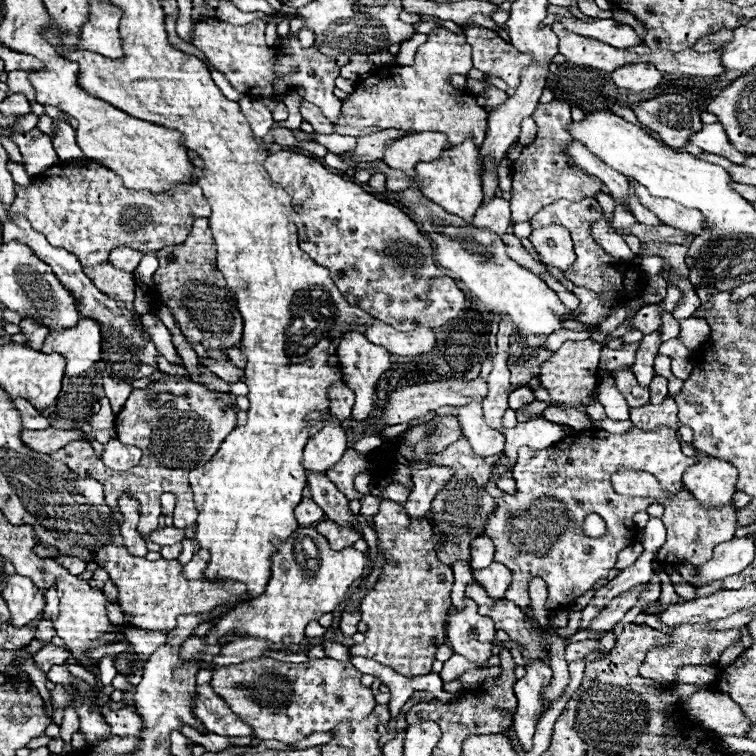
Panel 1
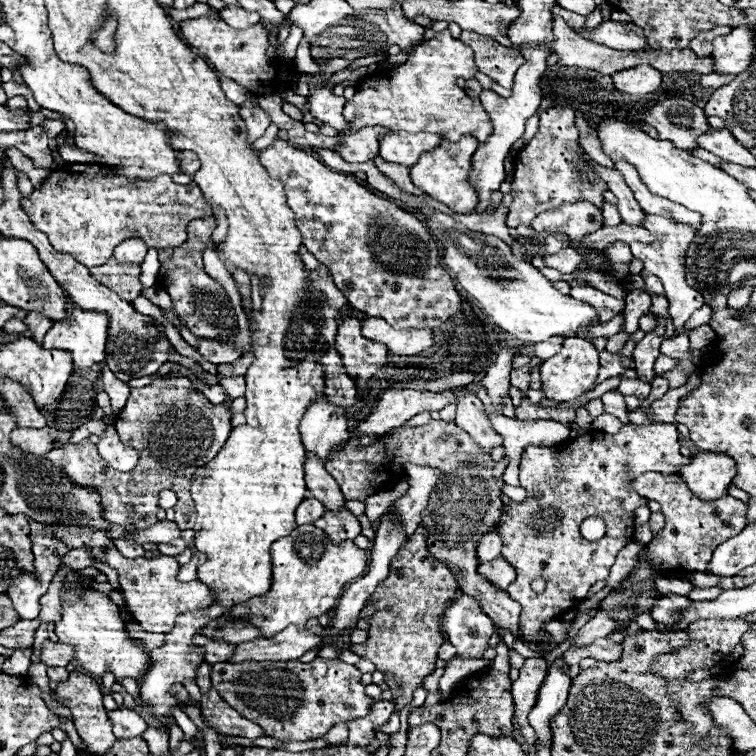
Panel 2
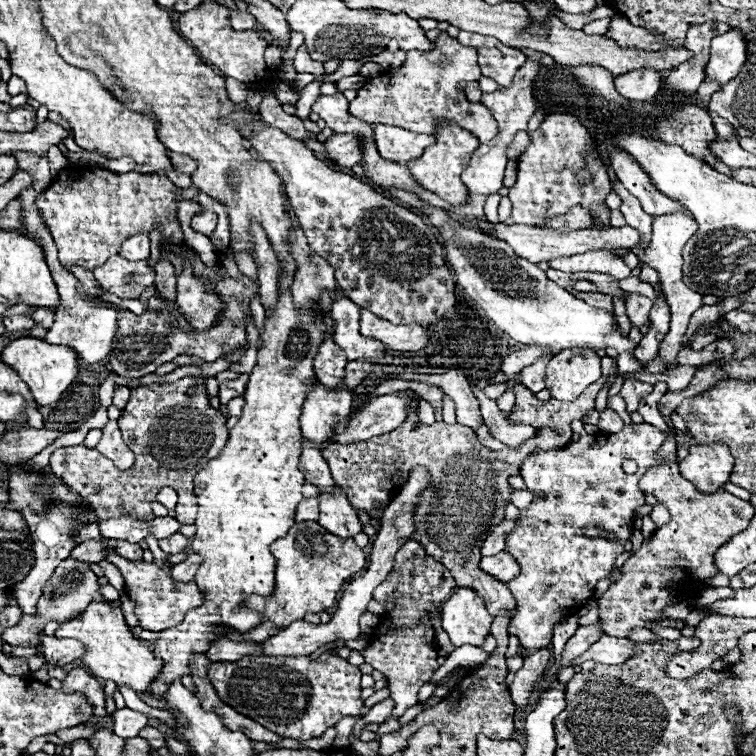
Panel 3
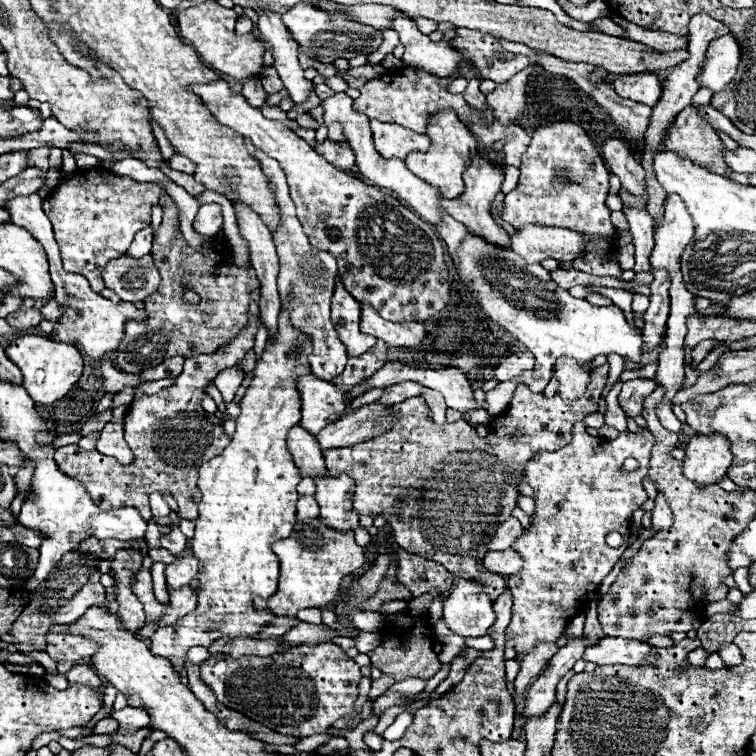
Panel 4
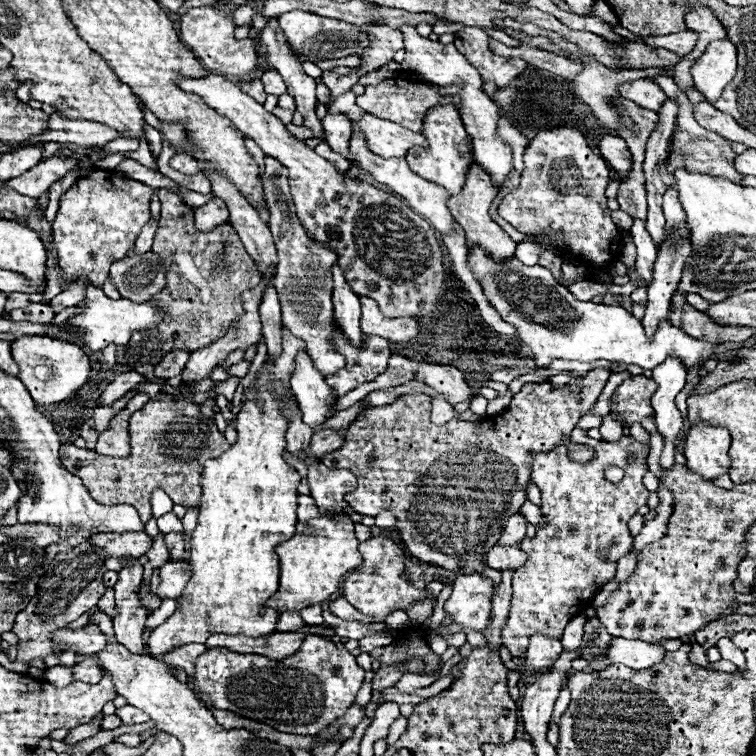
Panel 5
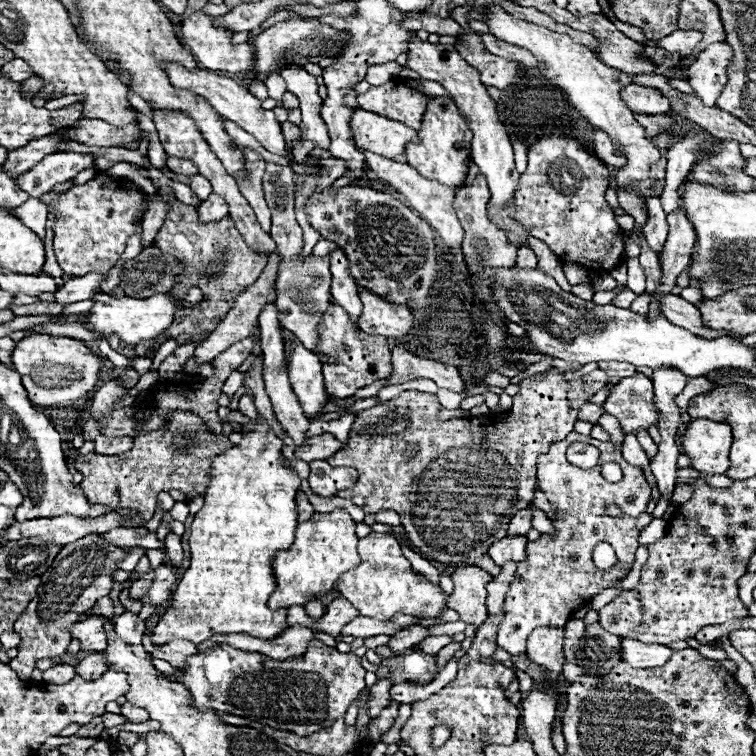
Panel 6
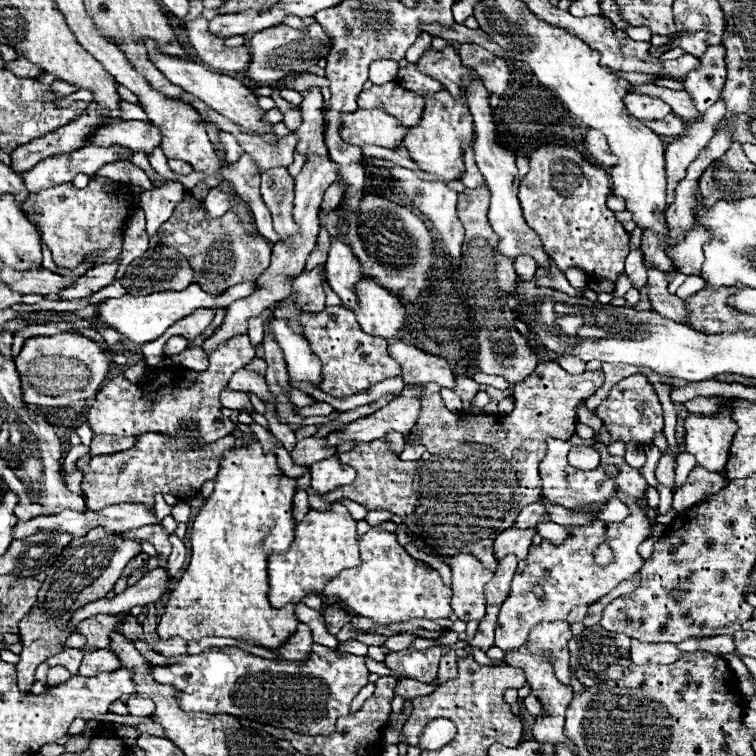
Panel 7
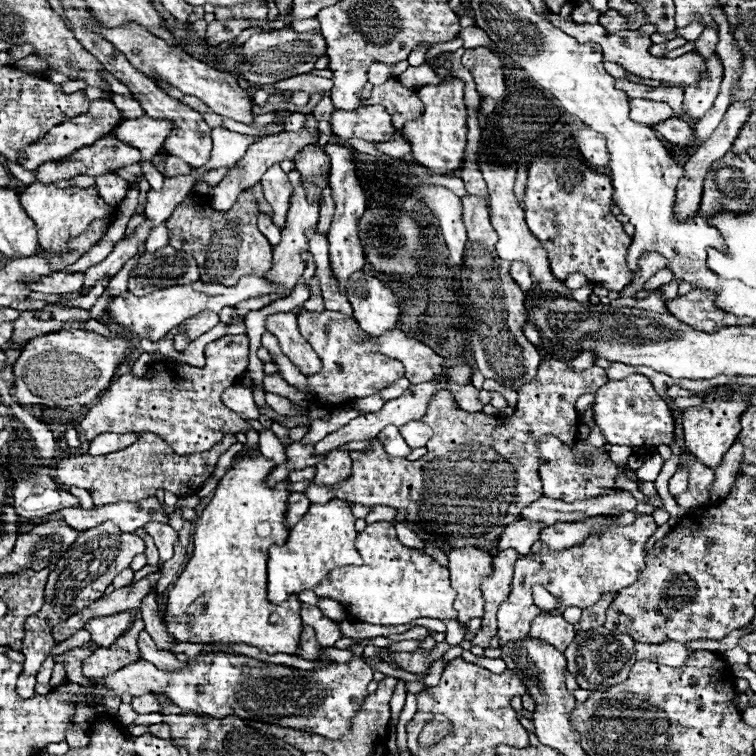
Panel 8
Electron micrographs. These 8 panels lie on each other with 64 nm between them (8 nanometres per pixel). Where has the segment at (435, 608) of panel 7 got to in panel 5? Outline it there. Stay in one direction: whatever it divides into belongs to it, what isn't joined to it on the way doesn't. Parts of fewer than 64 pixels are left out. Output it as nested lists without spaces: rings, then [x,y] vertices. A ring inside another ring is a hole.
[[[372,536],[364,542],[360,542],[358,546],[364,562],[358,570],[352,570],[346,580],[344,580],[344,596],[346,600],[358,608],[362,614],[370,616],[376,622],[386,620],[388,614],[392,614],[394,610],[408,610],[410,604],[426,600],[430,596],[430,590],[424,588],[416,588],[412,586],[412,580],[404,578],[404,552],[402,548],[384,536]]]

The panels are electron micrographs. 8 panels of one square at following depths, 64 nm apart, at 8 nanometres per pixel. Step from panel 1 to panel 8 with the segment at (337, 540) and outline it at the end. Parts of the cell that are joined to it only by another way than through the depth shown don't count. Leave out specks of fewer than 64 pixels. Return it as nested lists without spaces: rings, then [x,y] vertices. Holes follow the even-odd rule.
[[[332,450],[328,456],[316,464],[316,484],[338,484],[348,478],[350,472],[350,452],[348,450]]]

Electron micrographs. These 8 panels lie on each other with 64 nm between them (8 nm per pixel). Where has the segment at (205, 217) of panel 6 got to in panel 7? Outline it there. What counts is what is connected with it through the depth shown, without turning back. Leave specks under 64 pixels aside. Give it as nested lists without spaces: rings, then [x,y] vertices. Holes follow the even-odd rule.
[[[212,188],[204,200],[206,216],[216,218],[226,214],[232,208],[232,198],[234,198],[234,192],[230,194],[230,192],[224,192],[224,188]]]

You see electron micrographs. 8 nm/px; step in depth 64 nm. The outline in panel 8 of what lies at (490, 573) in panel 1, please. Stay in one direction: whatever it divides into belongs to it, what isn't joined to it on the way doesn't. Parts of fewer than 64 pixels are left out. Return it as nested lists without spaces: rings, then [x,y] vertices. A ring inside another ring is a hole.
[[[516,520],[508,524],[500,536],[498,548],[514,548],[520,556],[526,556],[536,540],[540,540],[540,530],[544,530],[544,522],[530,522],[530,520]]]

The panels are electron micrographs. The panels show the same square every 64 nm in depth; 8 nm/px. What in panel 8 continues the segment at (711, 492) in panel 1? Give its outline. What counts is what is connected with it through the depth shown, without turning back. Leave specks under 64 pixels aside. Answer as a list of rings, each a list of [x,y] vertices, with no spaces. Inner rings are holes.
[[[722,384],[722,386],[716,386],[714,392],[708,392],[702,396],[704,402],[700,408],[686,408],[682,414],[682,426],[684,426],[684,440],[686,440],[688,452],[694,454],[708,468],[716,468],[742,430],[740,416],[748,410],[748,406],[752,406],[750,402],[752,394],[754,394],[752,386]]]

